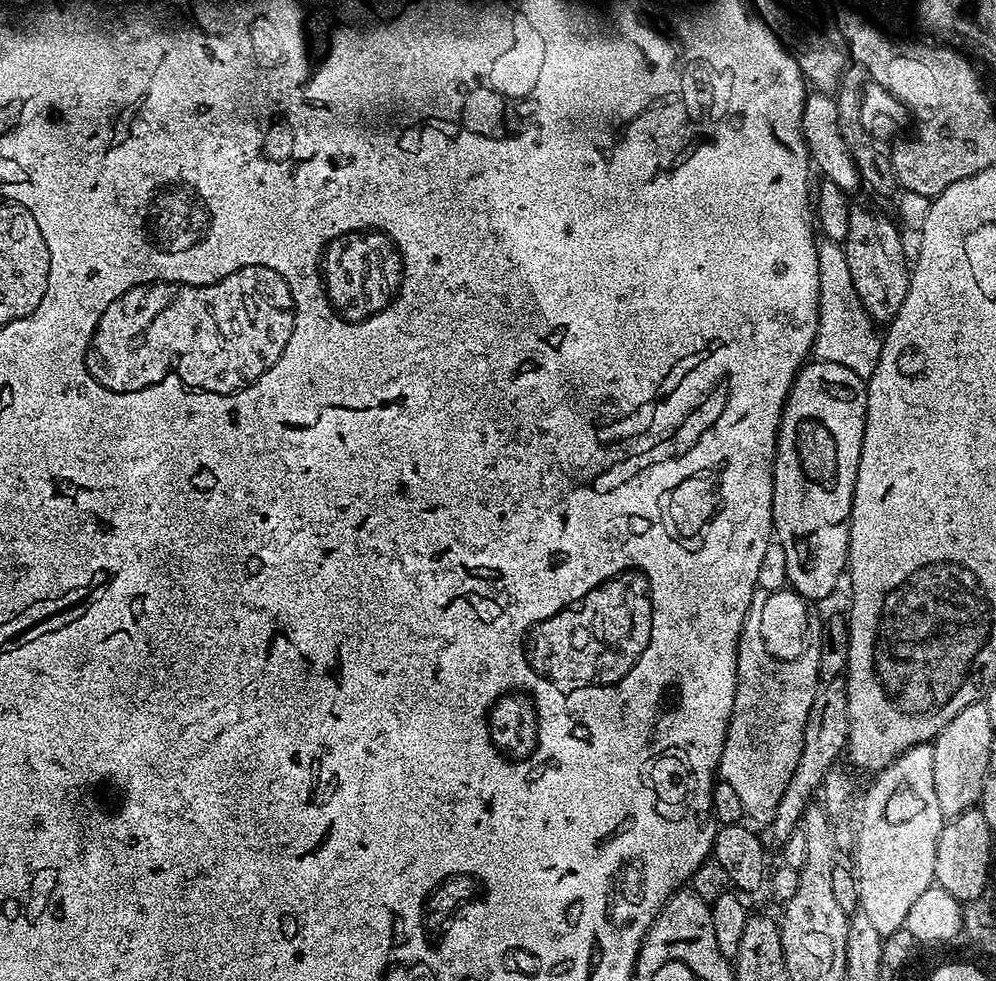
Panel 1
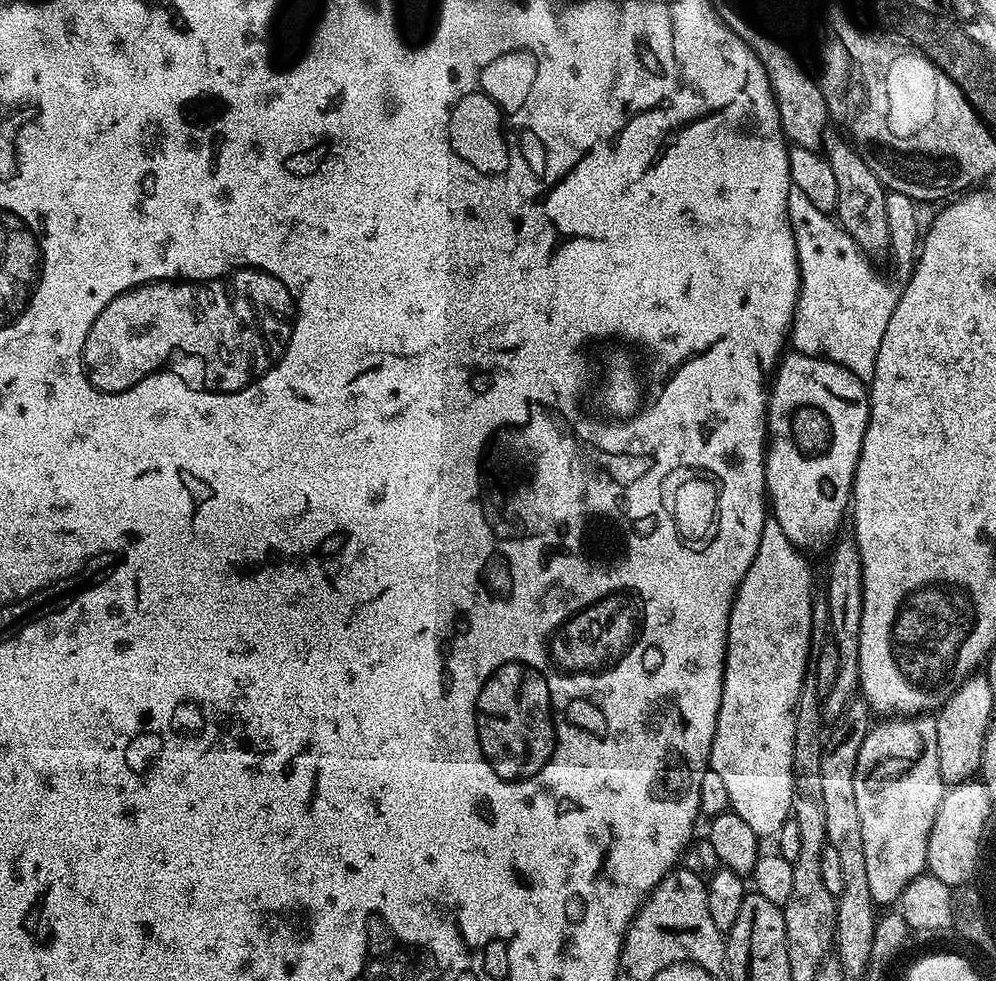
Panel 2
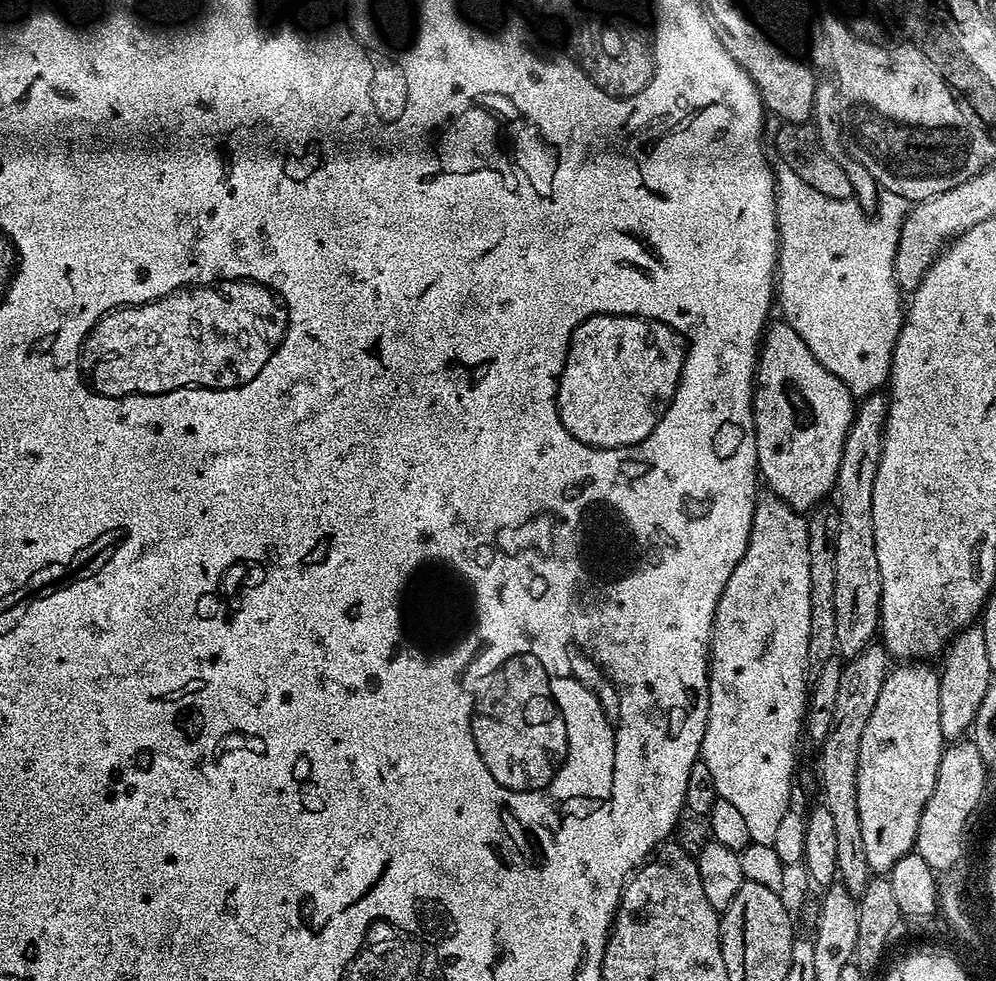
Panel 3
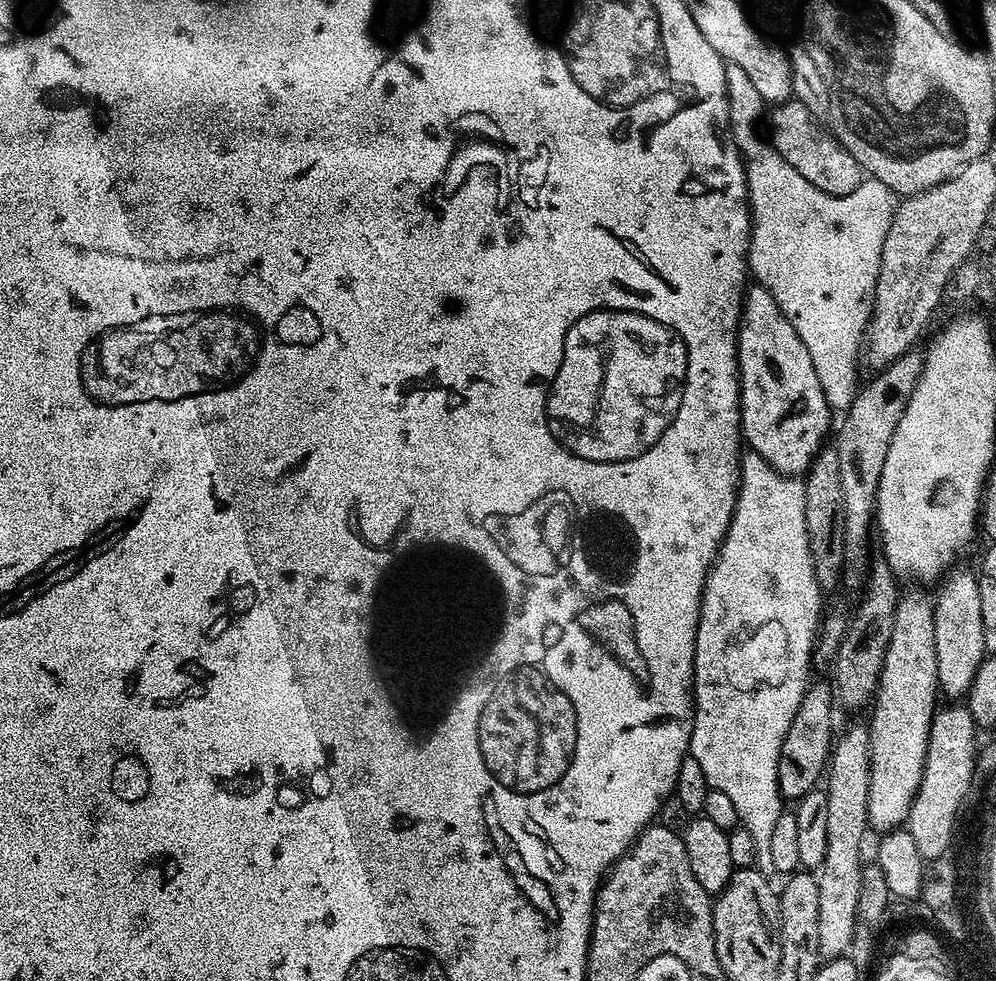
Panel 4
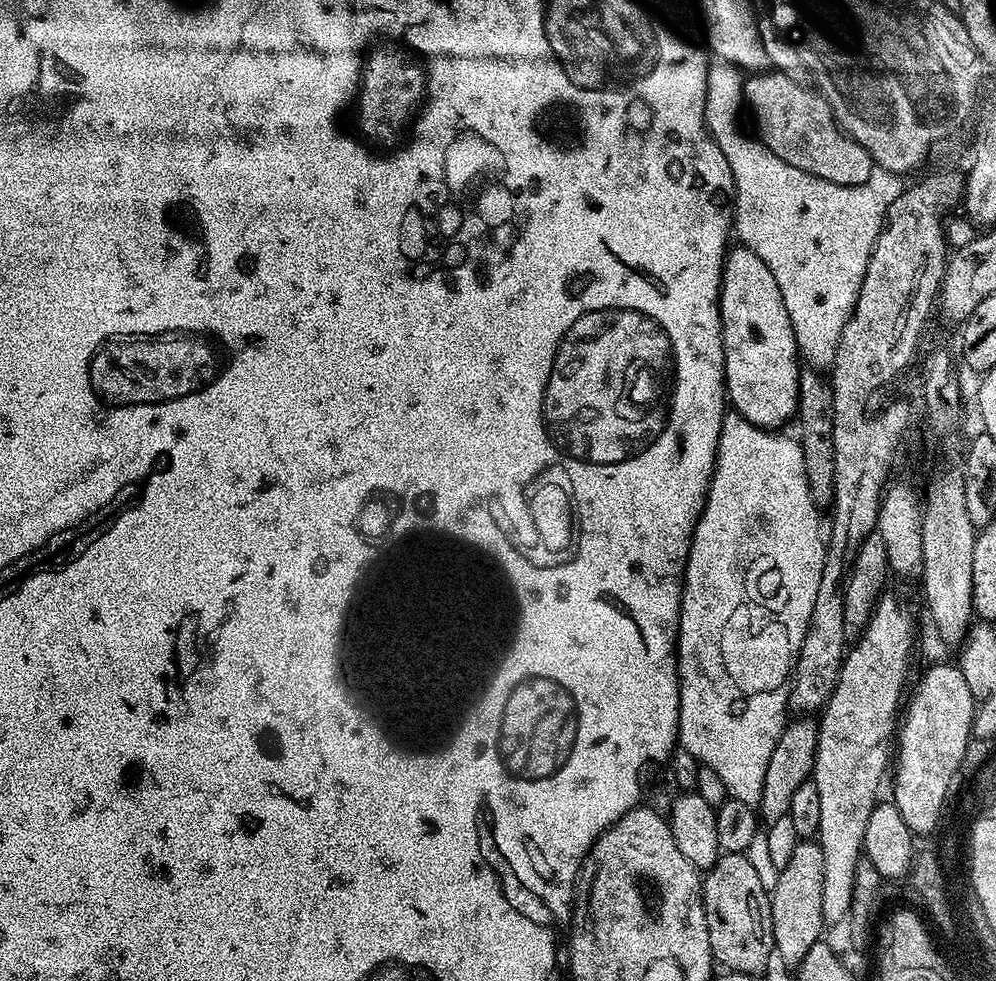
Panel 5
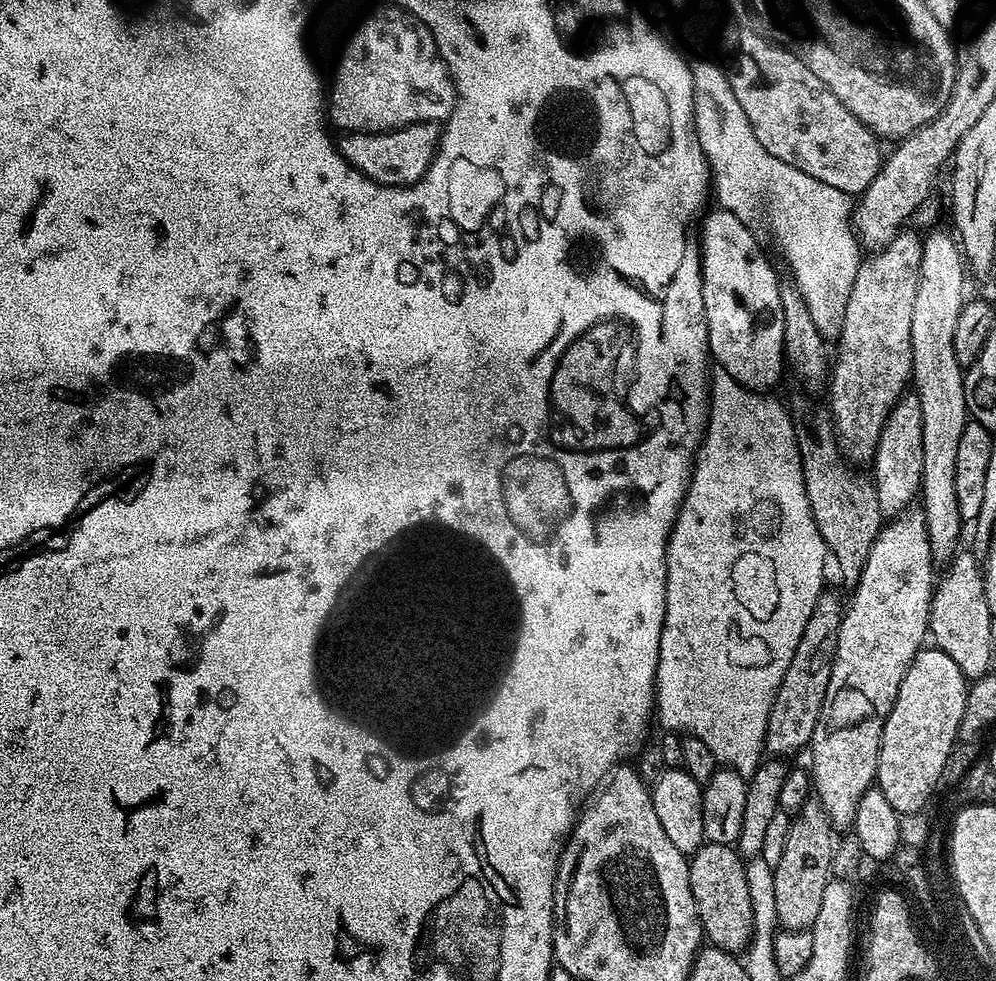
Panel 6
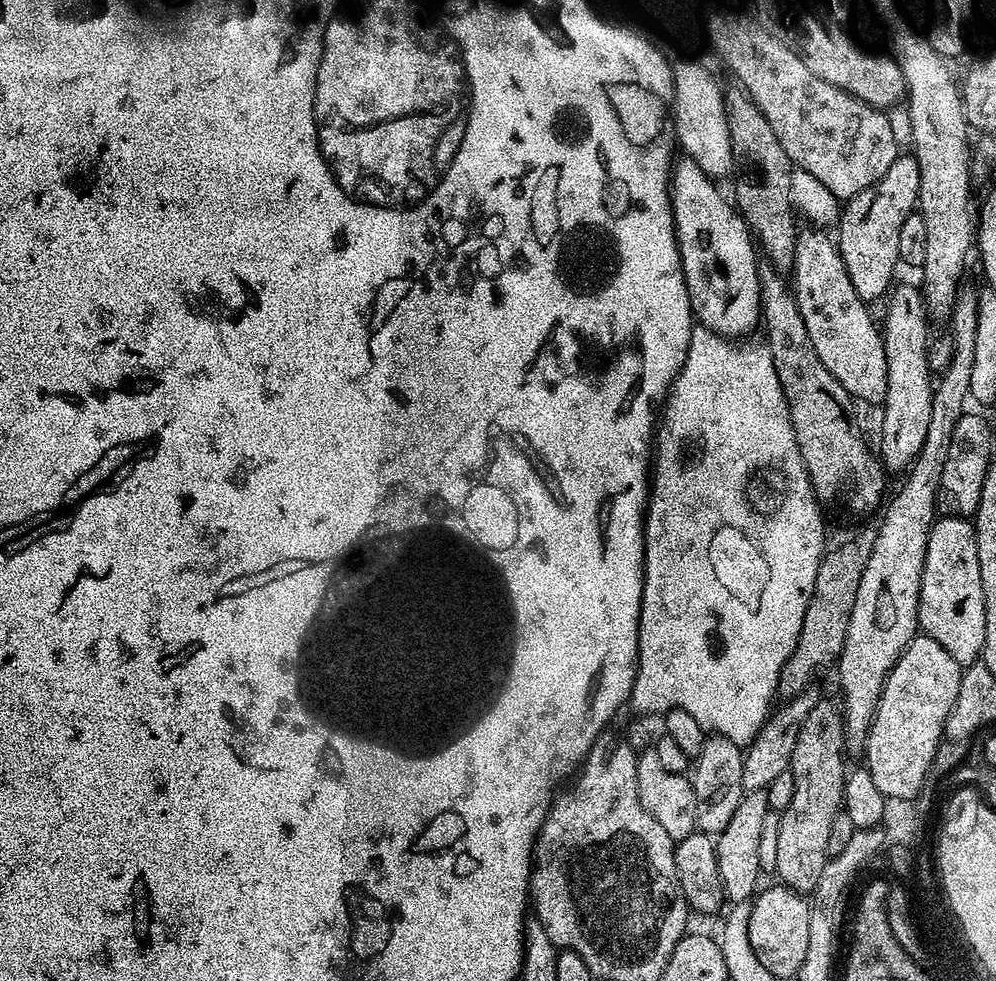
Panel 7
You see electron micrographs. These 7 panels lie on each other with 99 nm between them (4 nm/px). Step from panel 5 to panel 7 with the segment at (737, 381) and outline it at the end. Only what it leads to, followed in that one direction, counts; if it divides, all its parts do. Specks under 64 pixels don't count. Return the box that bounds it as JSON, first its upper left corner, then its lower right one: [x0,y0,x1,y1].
[670,159,761,338]

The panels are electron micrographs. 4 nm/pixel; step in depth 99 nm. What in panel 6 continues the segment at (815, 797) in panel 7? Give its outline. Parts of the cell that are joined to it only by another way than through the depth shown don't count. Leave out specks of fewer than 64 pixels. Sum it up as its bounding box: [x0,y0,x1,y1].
[773,798,834,931]

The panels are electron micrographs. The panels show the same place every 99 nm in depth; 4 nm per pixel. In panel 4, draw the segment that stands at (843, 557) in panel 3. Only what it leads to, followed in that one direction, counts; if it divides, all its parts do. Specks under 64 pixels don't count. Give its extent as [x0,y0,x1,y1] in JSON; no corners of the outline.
[834,350,924,589]

